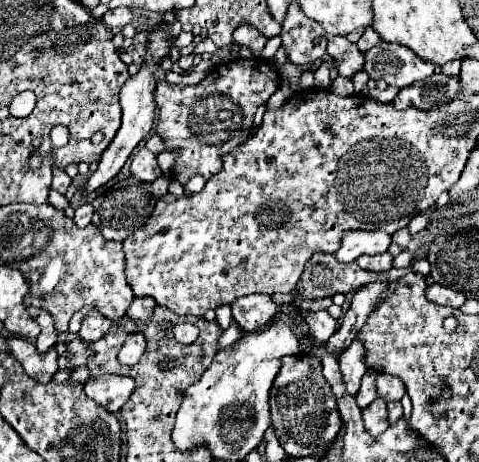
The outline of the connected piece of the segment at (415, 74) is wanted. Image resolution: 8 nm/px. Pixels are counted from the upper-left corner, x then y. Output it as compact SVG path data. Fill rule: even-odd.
M379 42L377 46L369 48L363 64L363 72L367 72L371 80L383 78L389 86L397 88L405 88L413 82L429 78L433 68L433 62L425 62L407 46L391 42Z

